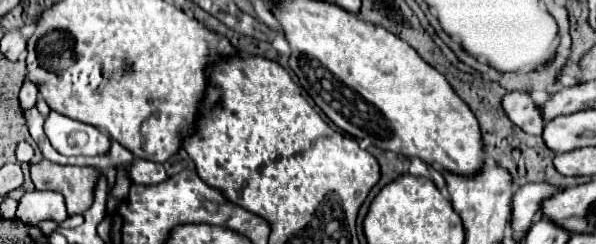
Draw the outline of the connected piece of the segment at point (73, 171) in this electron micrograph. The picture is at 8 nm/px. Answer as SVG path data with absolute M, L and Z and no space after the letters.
M50 160L30 164L30 176L36 190L56 190L64 194L68 214L84 214L92 206L92 188L96 186L98 168L60 166Z

